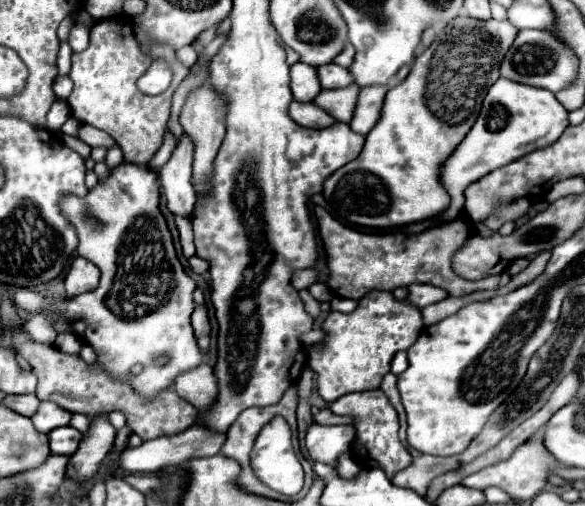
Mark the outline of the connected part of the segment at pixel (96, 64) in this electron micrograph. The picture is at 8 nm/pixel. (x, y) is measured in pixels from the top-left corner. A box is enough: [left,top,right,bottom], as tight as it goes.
[67,16,189,163]

